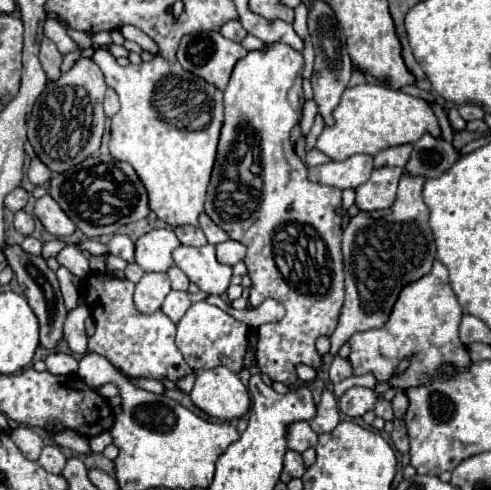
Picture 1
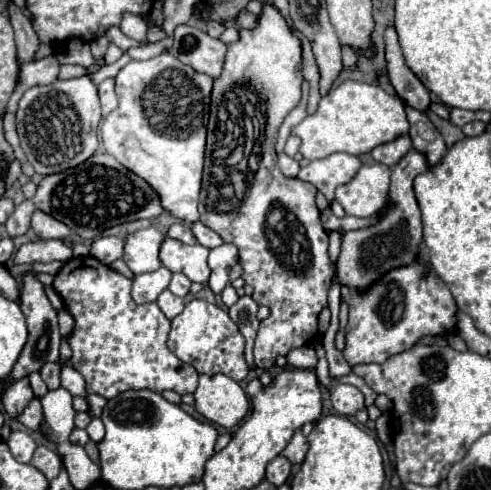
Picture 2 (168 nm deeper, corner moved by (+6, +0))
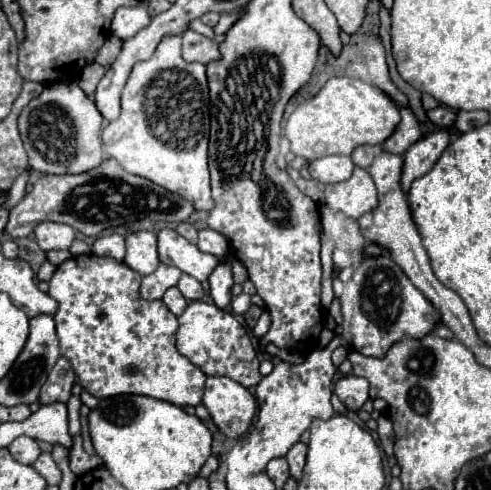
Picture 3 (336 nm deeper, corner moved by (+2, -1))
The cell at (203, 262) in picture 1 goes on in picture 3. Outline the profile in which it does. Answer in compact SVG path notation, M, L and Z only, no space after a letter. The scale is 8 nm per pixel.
M162 228L158 232L158 256L160 262L180 268L184 274L194 276L198 282L208 280L208 276L218 264L216 256L208 256L200 252L174 228Z

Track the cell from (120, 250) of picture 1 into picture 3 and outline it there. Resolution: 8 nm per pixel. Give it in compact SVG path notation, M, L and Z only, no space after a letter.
M112 234L112 236L104 236L104 238L96 238L92 244L92 254L124 260L124 236Z

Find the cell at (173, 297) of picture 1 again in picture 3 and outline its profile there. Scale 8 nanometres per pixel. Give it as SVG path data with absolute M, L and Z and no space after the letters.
M174 286L174 288L168 288L168 290L164 292L162 300L164 300L164 304L170 308L170 312L176 314L176 316L180 316L180 314L186 310L186 306L188 306L186 298L180 294L180 290L178 290L176 286Z

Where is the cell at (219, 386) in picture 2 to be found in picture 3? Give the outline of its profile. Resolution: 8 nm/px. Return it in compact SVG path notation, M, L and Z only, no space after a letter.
M228 376L206 378L204 406L208 408L214 424L222 434L236 440L250 430L252 418L256 414L256 398L248 388L240 386Z

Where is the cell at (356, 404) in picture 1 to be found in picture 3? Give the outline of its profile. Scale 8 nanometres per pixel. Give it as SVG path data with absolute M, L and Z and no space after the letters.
M346 374L336 382L334 392L348 410L358 412L362 408L362 404L368 400L368 388L370 388L370 382L366 378Z

